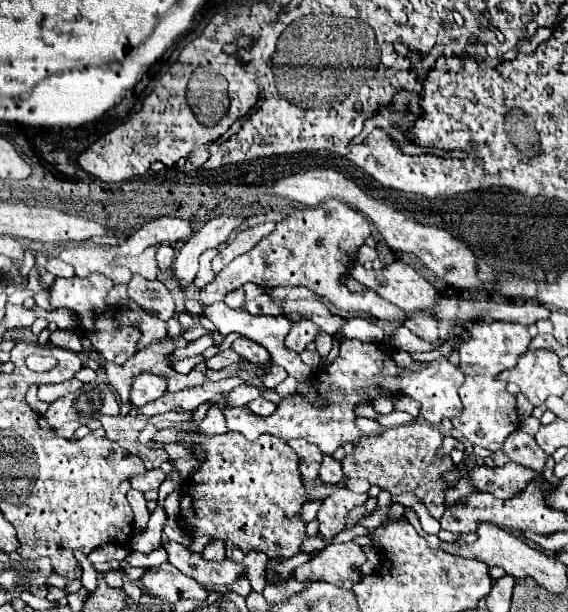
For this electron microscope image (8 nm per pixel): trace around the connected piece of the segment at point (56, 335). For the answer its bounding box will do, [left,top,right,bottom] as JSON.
[51,329,83,353]

